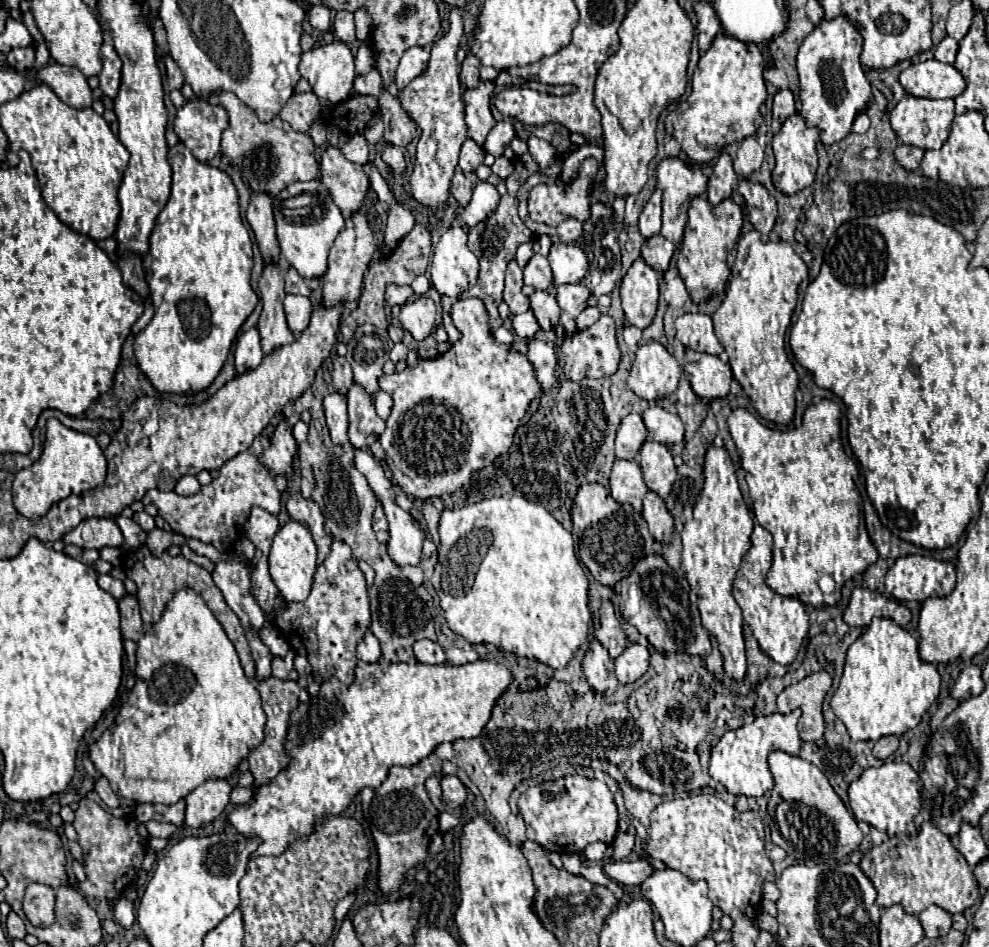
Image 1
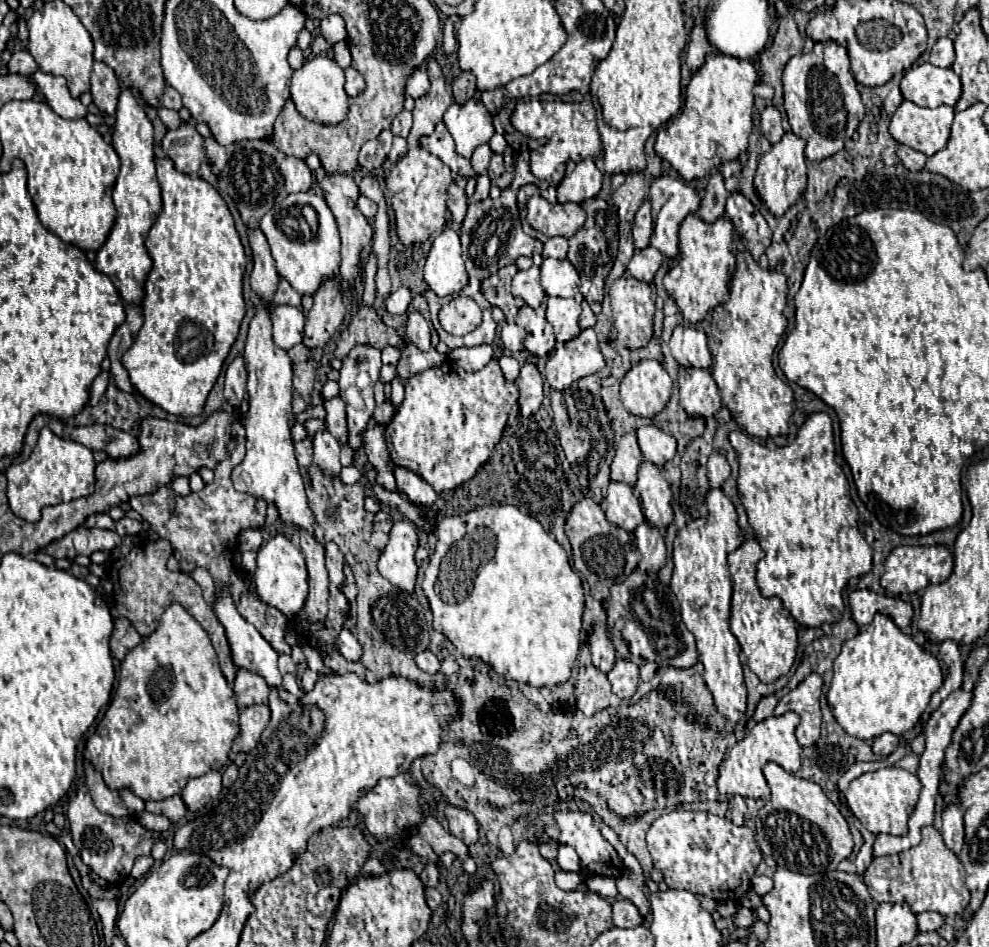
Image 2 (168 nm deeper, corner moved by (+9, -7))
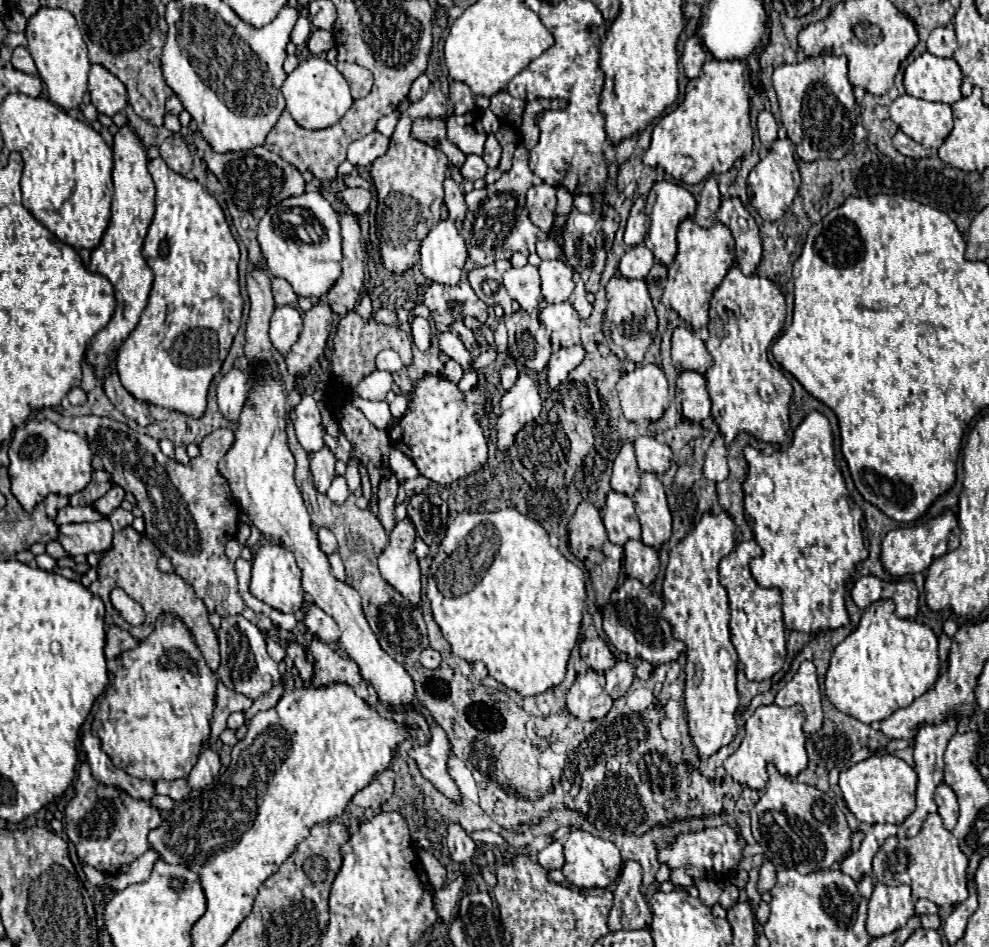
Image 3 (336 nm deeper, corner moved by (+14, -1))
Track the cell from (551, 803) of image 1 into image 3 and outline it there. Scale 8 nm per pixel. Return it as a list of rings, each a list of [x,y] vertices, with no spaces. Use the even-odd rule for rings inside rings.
[[[574,829],[570,831],[566,843],[564,843],[564,867],[562,873],[566,877],[568,885],[580,887],[580,889],[590,889],[590,887],[608,887],[612,885],[620,873],[622,873],[622,859],[620,859],[620,851],[616,849],[616,845],[612,845],[610,841],[598,839],[582,829]]]

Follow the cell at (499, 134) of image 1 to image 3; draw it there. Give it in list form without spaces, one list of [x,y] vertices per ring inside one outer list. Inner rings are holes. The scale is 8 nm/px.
[[[468,155],[464,165],[460,167],[460,175],[466,179],[466,181],[476,181],[476,179],[482,179],[486,175],[486,163],[482,157],[478,155]]]

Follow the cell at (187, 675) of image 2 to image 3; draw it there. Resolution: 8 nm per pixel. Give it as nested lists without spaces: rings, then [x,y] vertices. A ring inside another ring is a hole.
[[[160,615],[156,619],[154,631],[136,649],[122,655],[120,667],[114,675],[114,683],[99,699],[92,731],[100,737],[102,749],[108,753],[112,763],[128,771],[128,775],[132,777],[144,777],[146,781],[170,781],[188,777],[188,773],[198,761],[202,741],[208,739],[208,725],[212,721],[216,685],[216,675],[208,669],[186,625],[178,617]]]

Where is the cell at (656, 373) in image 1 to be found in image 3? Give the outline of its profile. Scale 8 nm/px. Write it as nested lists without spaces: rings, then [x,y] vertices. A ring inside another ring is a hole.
[[[642,365],[624,373],[618,395],[628,421],[658,421],[668,409],[668,381],[660,367]]]

